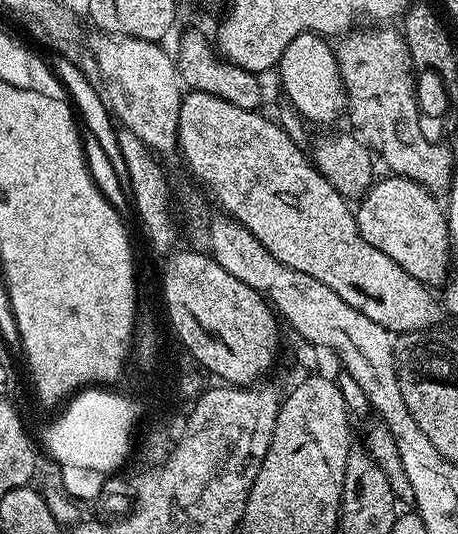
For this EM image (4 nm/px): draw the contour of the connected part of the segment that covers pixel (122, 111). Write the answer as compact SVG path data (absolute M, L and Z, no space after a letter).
M95 33L91 39L91 55L103 78L101 91L116 120L128 131L145 141L148 151L164 157L179 145L179 100L181 80L176 60L159 43L128 35Z

